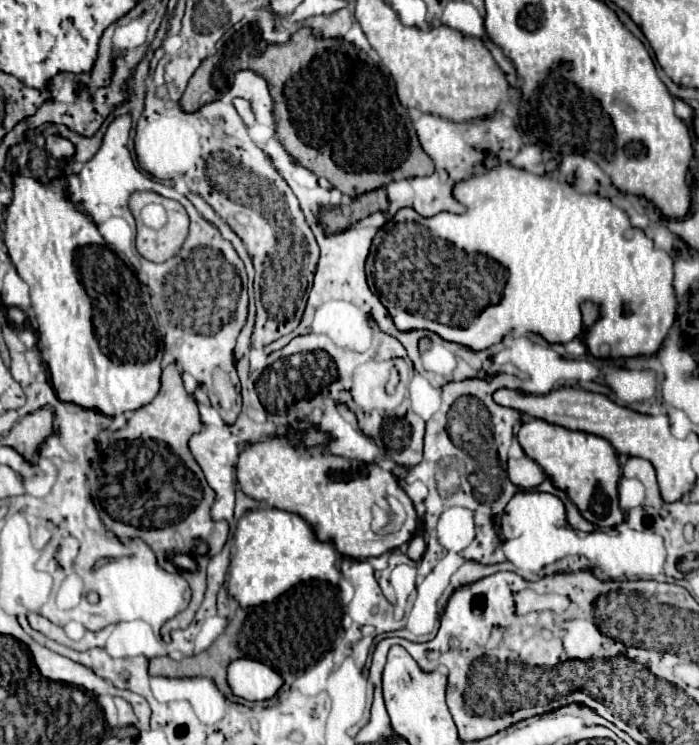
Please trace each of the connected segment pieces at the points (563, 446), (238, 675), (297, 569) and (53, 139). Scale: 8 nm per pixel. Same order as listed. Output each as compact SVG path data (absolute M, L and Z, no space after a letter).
M541 419L521 423L517 439L527 457L531 457L543 467L553 485L567 491L569 499L579 507L581 515L587 521L591 521L597 527L615 527L617 523L623 521L623 513L619 509L617 499L617 483L621 477L621 467L617 453L607 439L591 433L571 431Z
M237 659L229 665L229 685L237 697L249 701L269 699L283 685L283 679L269 667L251 659Z
M251 509L237 523L227 591L241 607L261 605L289 591L299 581L321 579L337 583L341 571L335 567L335 561L337 549L333 541L317 539L315 529L301 515L281 509Z
M61 135L45 137L45 147L43 149L55 161L69 161L75 155L75 145L69 139L61 137Z

